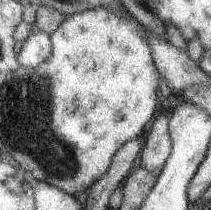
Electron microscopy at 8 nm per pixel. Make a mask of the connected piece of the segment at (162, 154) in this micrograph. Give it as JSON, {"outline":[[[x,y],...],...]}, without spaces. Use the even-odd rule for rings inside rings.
{"outline":[[[167,113],[156,118],[149,132],[141,160],[154,174],[162,174],[173,153],[173,136],[171,133],[171,118]]]}

